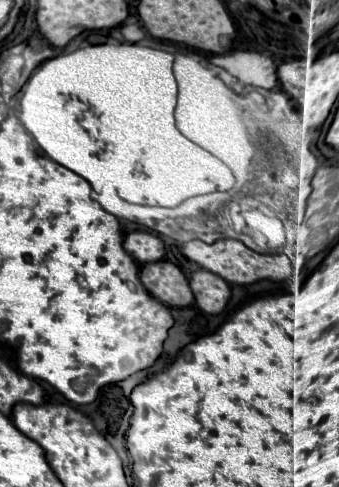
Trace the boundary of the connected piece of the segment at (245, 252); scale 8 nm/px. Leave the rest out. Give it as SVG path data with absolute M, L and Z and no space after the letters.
M189 240L183 246L183 254L197 262L201 268L221 276L223 280L227 280L229 284L253 284L259 280L273 280L273 282L283 282L291 276L291 260L285 254L259 254L249 250L243 242L239 240L217 240L213 244L205 244L201 240Z

